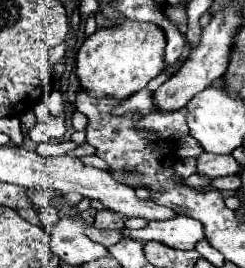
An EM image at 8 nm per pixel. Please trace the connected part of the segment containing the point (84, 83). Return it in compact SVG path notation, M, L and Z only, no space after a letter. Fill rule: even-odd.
M127 20L123 22L123 26L109 26L97 30L95 34L85 38L77 52L79 88L93 98L111 96L115 100L125 100L133 96L165 70L165 44L165 34L157 24Z

